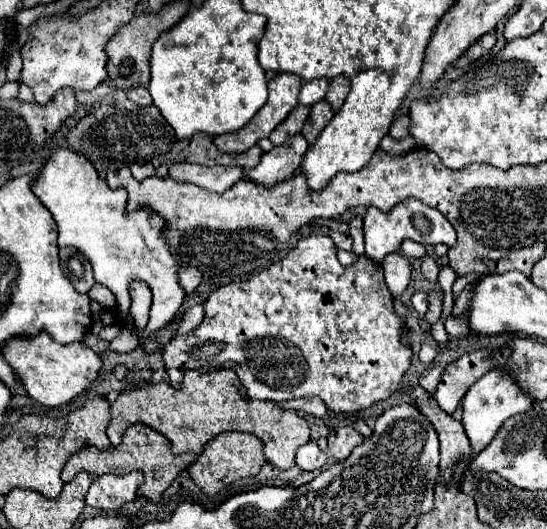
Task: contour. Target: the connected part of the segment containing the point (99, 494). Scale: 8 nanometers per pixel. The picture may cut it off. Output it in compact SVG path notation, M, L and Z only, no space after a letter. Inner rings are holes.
M139 471L129 475L101 475L93 481L93 485L87 491L87 505L103 511L115 511L121 509L125 503L133 501L137 497L137 487L143 481L143 475Z

